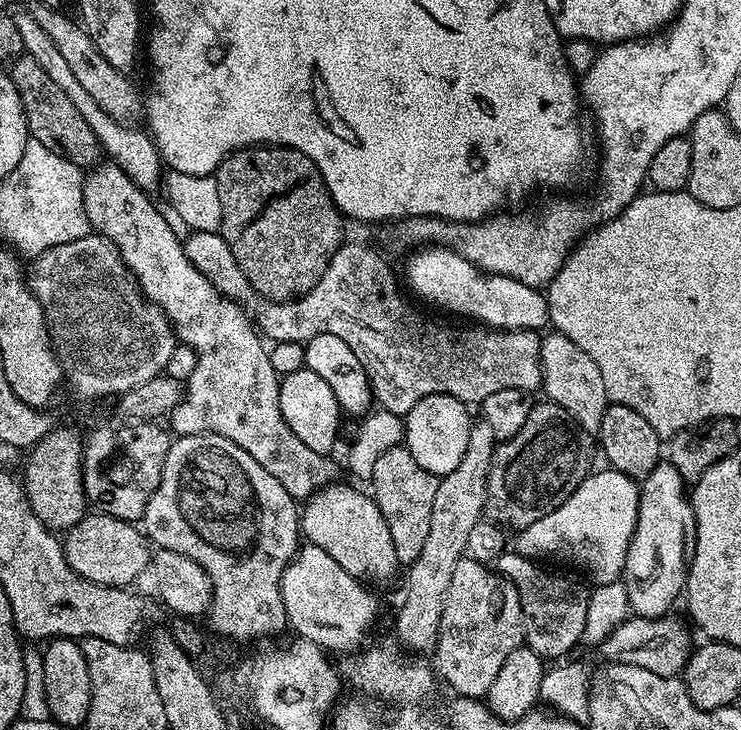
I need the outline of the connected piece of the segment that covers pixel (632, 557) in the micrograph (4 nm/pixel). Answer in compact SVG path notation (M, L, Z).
M662 462L654 466L654 470L640 484L640 505L638 506L638 522L634 530L634 538L628 547L624 574L622 577L626 594L628 595L629 609L637 616L649 618L664 618L669 615L672 603L681 599L688 582L688 565L692 559L692 549L696 547L696 519L692 509L689 489L674 470L674 466Z

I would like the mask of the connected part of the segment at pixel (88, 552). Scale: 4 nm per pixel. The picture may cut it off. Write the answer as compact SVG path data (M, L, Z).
M99 510L89 511L69 528L62 543L70 570L90 582L111 588L132 586L143 572L145 575L149 571L154 555L147 535L133 521L114 518Z

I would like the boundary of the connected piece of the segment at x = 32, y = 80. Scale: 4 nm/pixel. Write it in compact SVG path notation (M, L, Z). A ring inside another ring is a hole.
M27 54L11 61L10 75L20 95L29 137L42 142L46 150L54 150L54 154L74 162L81 170L91 169L101 159L102 149L94 130L90 130L90 122L78 114L78 106L66 98L66 93L50 79L50 74Z

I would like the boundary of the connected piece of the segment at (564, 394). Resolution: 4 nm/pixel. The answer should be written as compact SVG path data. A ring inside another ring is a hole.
M549 331L540 341L540 379L542 392L553 404L562 406L566 414L575 420L577 428L588 434L599 433L602 426L602 414L606 414L610 403L606 394L606 382L602 382L602 374L594 363L594 358L582 350L582 346L574 346L570 338L558 331Z

